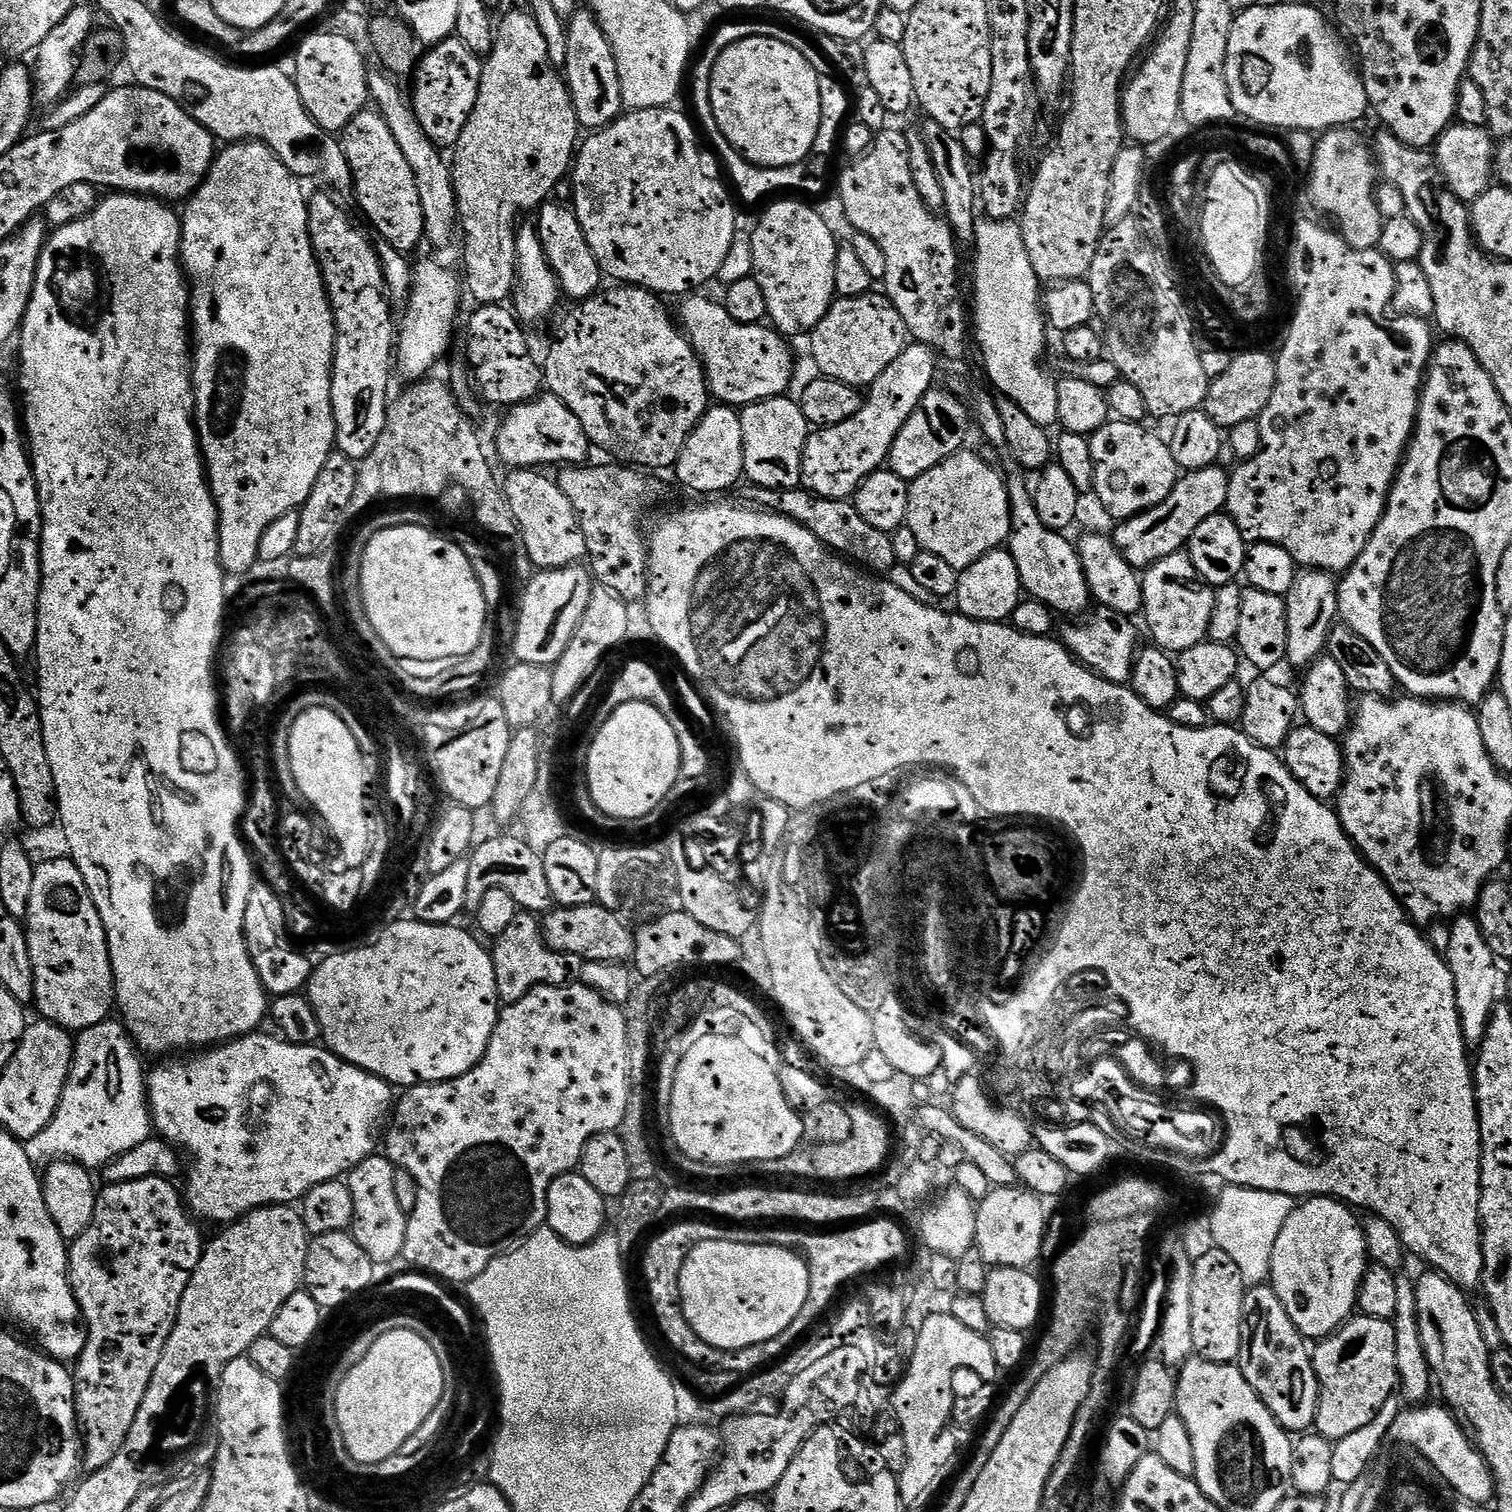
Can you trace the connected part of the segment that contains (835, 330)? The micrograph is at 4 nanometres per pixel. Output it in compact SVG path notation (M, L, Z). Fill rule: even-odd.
M869 294L853 300L837 299L826 318L812 329L810 339L812 360L821 377L864 390L904 352L906 329L894 306L883 295Z

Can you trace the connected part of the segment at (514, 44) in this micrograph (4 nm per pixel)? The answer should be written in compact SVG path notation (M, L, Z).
M531 11L528 12L508 12L505 14L501 20L498 20L498 23L494 28L494 35L492 38L492 49L488 51L488 55L486 59L483 61L484 65L484 73L480 75L480 85L478 86L478 96L476 101L474 102L474 106L472 107L472 113L470 114L468 121L466 122L466 126L462 130L462 134L458 138L458 142L454 146L454 151L451 153L452 160L450 159L450 171L452 173L452 192L456 196L456 210L458 213L458 228L464 231L464 272L468 275L468 282L466 278L466 288L472 291L472 296L477 301L475 302L477 305L503 305L505 303L507 296L508 299L513 295L514 285L517 283L518 277L516 275L516 265L518 263L516 258L516 234L518 231L518 223L516 224L516 219L519 218L523 212L532 212L535 213L537 209L540 208L545 201L549 199L550 194L548 192L552 192L556 188L556 183L559 182L560 179L567 177L569 175L570 169L574 164L574 153L578 148L578 139L576 140L576 132L578 133L578 125L576 123L576 111L574 110L574 106L572 105L572 95L568 92L568 85L564 83L563 79L559 75L556 76L552 73L552 68L548 65L548 44L544 38L545 29L542 27L541 21L536 18L535 15Z

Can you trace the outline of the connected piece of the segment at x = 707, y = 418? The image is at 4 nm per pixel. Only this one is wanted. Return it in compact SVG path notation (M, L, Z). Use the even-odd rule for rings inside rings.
M712 406L699 424L675 462L674 473L692 492L724 492L744 476L744 443L737 409L732 406Z

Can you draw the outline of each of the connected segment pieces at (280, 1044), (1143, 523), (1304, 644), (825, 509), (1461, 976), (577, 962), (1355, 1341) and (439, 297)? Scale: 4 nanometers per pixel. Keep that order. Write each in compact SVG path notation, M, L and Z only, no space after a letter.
M249 1034L231 1042L225 1042L213 1047L205 1056L196 1056L185 1064L164 1064L161 1068L149 1071L146 1076L146 1091L150 1105L150 1120L163 1139L179 1146L185 1153L192 1155L192 1169L188 1172L188 1192L186 1188L186 1204L201 1221L217 1220L220 1226L240 1219L247 1212L256 1208L264 1208L268 1204L295 1205L303 1201L304 1196L314 1186L327 1180L339 1180L352 1171L367 1156L373 1155L378 1148L378 1137L382 1132L382 1125L394 1104L393 1085L387 1084L382 1078L370 1074L366 1070L356 1068L346 1062L335 1052L324 1046L294 1045L283 1038Z
M1212 465L1202 470L1181 475L1175 488L1162 503L1149 511L1141 512L1121 521L1112 532L1112 539L1119 553L1136 570L1144 570L1152 564L1181 551L1194 530L1208 517L1221 513L1228 502L1229 473Z
M1301 569L1297 573L1284 603L1287 624L1287 654L1285 659L1289 665L1292 664L1302 670L1323 655L1329 634L1339 613L1338 596L1337 583L1329 573L1316 569Z
M784 490L779 493L779 496L779 511L785 516L791 516L799 524L811 530L812 535L821 540L824 547L833 553L839 554L868 570L876 570L872 568L880 567L897 567L898 563L891 535L874 530L866 522L866 518L862 518L862 514L858 514L855 503L848 500L817 498L804 490Z
M1457 917L1452 922L1454 924L1448 936L1446 950L1444 949L1444 957L1454 978L1456 1008L1459 1010L1460 1024L1463 1026L1464 1041L1470 1046L1478 1046L1485 1036L1488 1019L1497 1003L1500 972L1496 968L1498 960L1482 936L1477 919L1466 917Z
M532 914L517 915L516 920L506 927L500 936L495 937L491 945L492 961L494 962L494 978L498 982L498 994L501 1005L507 1006L526 998L536 988L546 984L563 986L581 971L582 960L579 956L571 956L564 952L556 952L543 944L544 954L532 952L532 928L538 923Z
M1353 1315L1339 1330L1319 1341L1311 1349L1310 1355L1320 1387L1314 1428L1319 1435L1331 1442L1346 1438L1348 1434L1362 1429L1362 1426L1370 1423L1382 1410L1383 1403L1394 1396L1398 1379L1395 1364L1395 1326L1392 1320Z
M434 258L422 259L414 268L414 284L412 286L412 292L408 300L408 306L404 312L404 318L402 324L398 326L398 335L396 338L396 366L399 366L401 372L409 379L410 382L425 379L434 369L436 364L449 352L452 340L454 338L454 328L456 326L456 318L458 316L458 306L460 304L460 288L462 292L462 282L460 282L457 276L452 272L446 272L445 268Z

